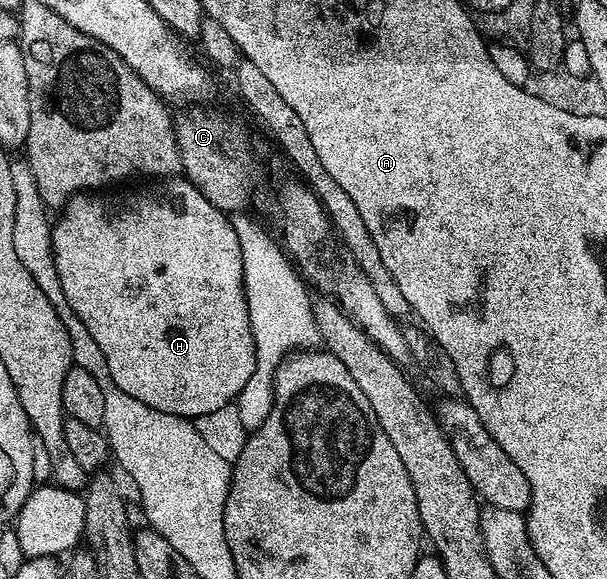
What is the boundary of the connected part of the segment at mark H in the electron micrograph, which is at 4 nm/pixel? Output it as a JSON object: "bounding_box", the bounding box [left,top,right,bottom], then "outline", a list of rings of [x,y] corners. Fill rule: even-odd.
{"bounding_box":[52,179,256,419],"outline":[[[164,179],[149,185],[152,185],[149,189],[132,193],[125,201],[103,201],[100,195],[89,195],[87,192],[73,195],[67,205],[63,206],[64,217],[55,218],[52,227],[52,254],[62,295],[66,295],[66,303],[70,303],[74,315],[78,315],[78,319],[82,319],[82,324],[86,326],[86,331],[90,331],[94,343],[98,343],[102,359],[106,359],[106,367],[110,367],[110,379],[114,379],[116,386],[126,391],[126,395],[138,399],[138,403],[146,403],[146,407],[195,419],[210,411],[218,411],[218,407],[233,404],[242,387],[250,383],[250,375],[254,375],[256,344],[244,294],[242,247],[238,243],[238,235],[229,214],[214,207],[214,203],[210,203],[210,199],[206,199],[206,195],[202,195],[202,191],[198,191],[198,187],[194,187],[191,181]]]}

